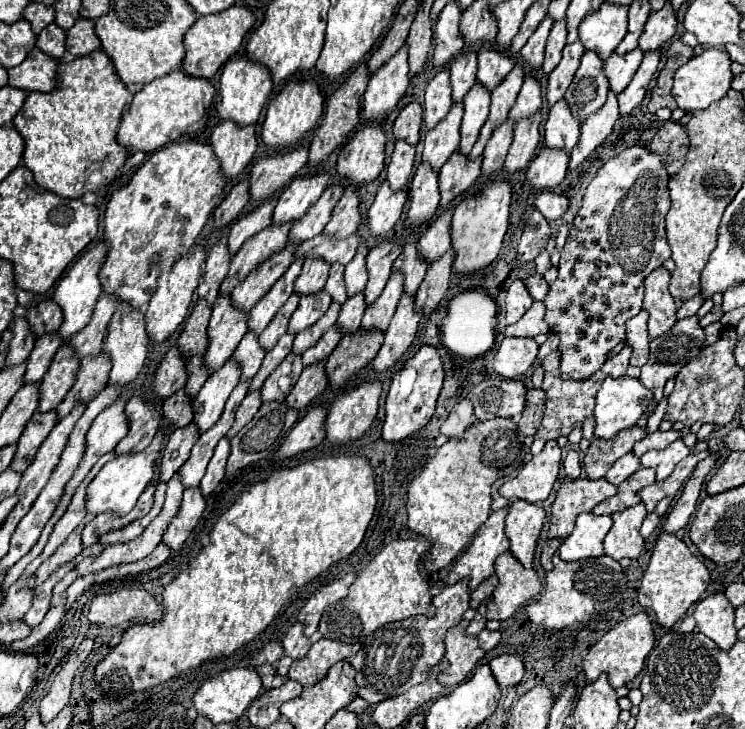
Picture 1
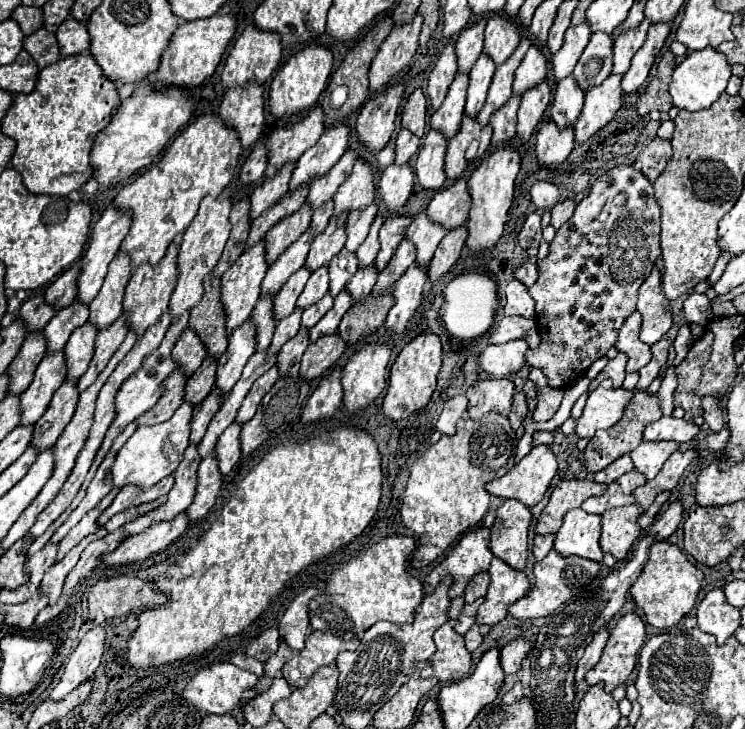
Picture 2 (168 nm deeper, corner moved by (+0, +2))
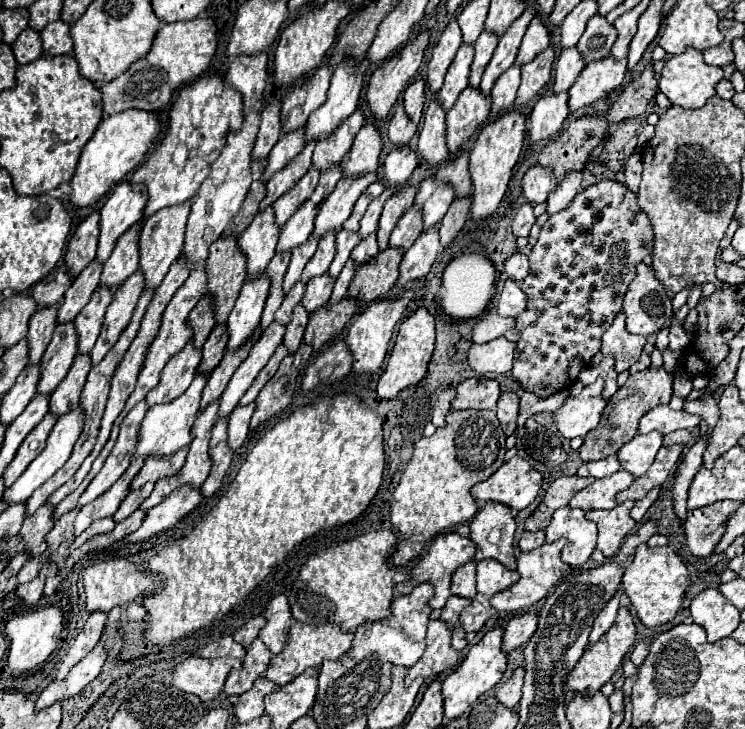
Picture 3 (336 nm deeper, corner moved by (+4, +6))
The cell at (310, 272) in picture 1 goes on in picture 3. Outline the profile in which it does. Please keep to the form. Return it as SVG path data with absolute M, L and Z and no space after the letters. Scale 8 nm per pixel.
M376 174L364 176L364 180L340 180L340 184L334 188L332 196L328 196L324 200L324 204L316 216L312 236L320 240L328 232L340 232L352 212L354 202L374 180L376 180Z

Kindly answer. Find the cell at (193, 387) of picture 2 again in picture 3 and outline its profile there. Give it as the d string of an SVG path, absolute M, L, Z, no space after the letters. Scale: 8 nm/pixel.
M216 326L202 346L202 360L198 366L198 374L210 376L210 372L220 364L224 356L224 344L228 342L228 332L224 326Z

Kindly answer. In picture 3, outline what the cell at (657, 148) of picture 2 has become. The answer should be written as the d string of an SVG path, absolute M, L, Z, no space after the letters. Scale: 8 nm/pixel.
M638 150L628 158L628 162L624 166L624 174L626 174L628 188L632 188L636 192L638 184L642 180L642 154Z

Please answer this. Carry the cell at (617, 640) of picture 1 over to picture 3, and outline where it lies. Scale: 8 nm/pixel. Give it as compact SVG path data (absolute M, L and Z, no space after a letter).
M620 608L614 624L610 626L610 630L608 630L592 648L588 648L588 650L582 654L582 658L578 660L578 664L572 668L572 672L568 674L566 686L572 688L572 690L576 690L576 692L580 692L580 694L590 694L590 696L592 696L592 694L594 694L596 690L600 690L600 688L614 676L614 672L622 666L622 662L624 662L630 646L634 644L634 640L636 640L636 626L634 626L634 622L632 622L632 616L630 616L628 608Z

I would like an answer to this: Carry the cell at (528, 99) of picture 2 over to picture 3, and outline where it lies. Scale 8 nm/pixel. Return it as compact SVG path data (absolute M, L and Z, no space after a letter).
M546 48L542 56L536 56L536 60L524 64L522 68L522 82L518 88L518 96L514 100L514 108L526 108L532 102L538 100L542 88L546 88L550 80L550 70L552 70L552 60L554 60L554 48Z

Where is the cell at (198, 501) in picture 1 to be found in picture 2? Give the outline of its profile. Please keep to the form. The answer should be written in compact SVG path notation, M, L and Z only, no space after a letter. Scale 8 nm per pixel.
M212 450L206 458L202 458L198 468L196 498L186 510L186 514L190 516L190 522L196 522L208 514L208 510L214 506L218 498L220 486L222 486L222 476L220 476L220 470L216 468L216 454Z

